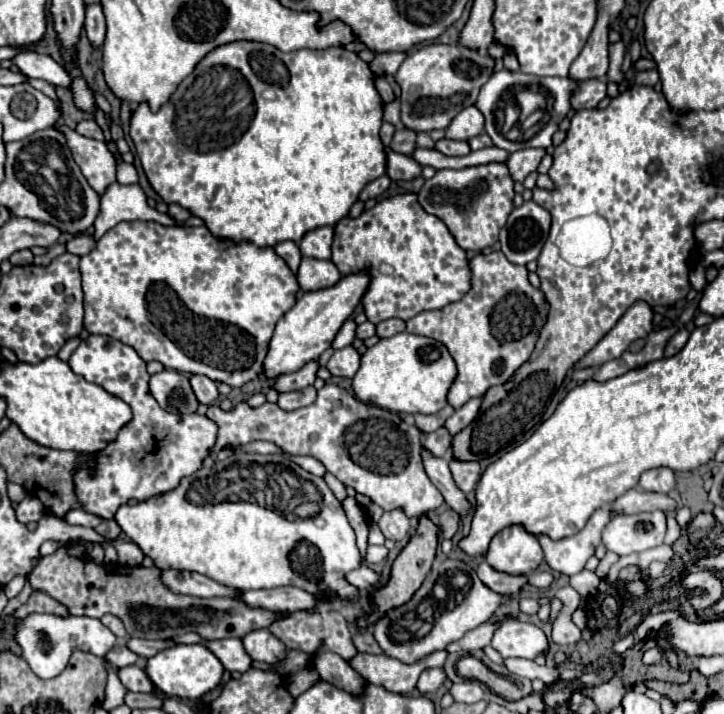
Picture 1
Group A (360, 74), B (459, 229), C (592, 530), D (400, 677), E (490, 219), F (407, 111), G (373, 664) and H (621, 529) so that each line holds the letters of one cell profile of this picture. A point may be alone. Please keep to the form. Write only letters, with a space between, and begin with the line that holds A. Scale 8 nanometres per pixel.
A
B E
C
D G
F
H

